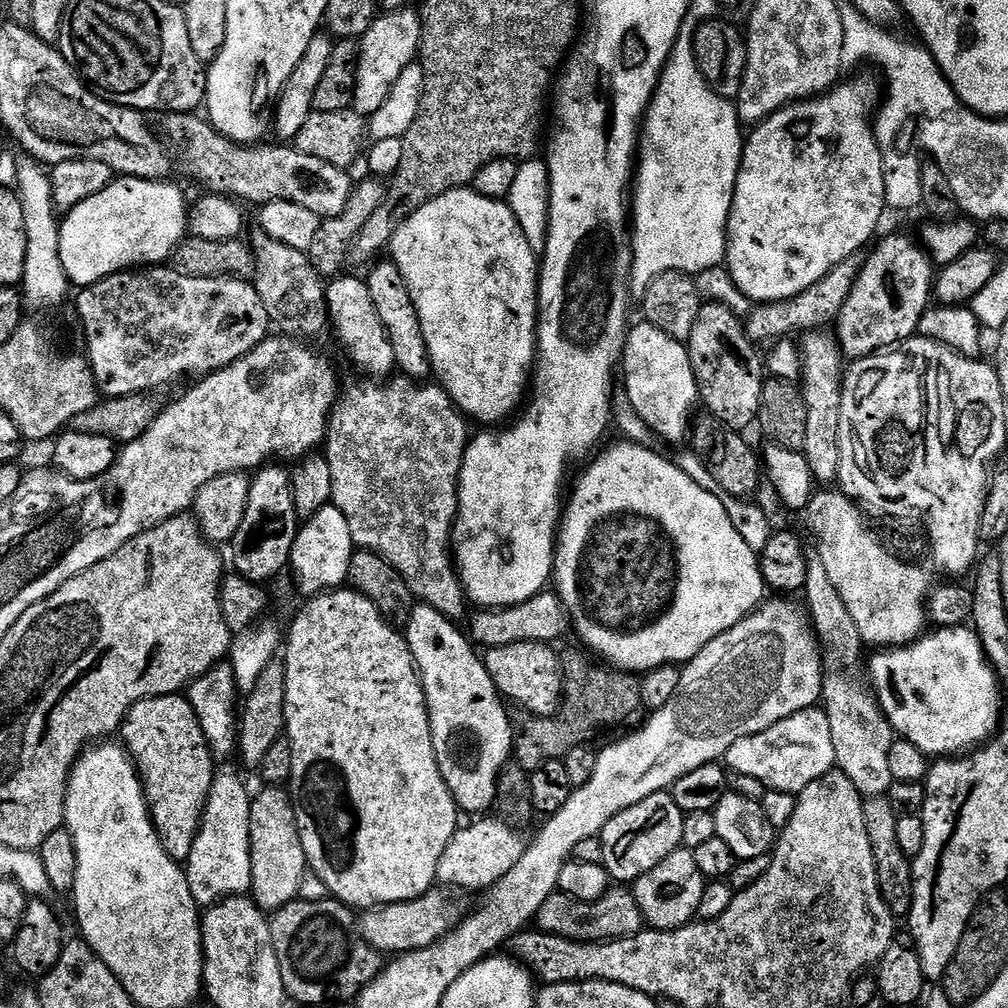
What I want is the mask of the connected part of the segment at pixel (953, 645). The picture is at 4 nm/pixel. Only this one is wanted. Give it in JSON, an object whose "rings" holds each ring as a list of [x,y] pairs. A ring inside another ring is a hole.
{"rings":[[[941,627],[929,631],[907,646],[880,650],[875,654],[877,656],[868,664],[868,676],[876,687],[874,692],[879,706],[892,728],[901,737],[914,742],[914,746],[918,746],[918,750],[922,750],[925,756],[956,758],[971,753],[997,731],[996,723],[1000,720],[1000,684],[992,673],[993,665],[985,656],[983,646],[971,627]]]}

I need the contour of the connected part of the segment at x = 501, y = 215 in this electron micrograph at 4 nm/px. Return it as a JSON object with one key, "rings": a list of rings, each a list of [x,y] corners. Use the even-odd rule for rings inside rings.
{"rings":[[[471,187],[455,188],[426,202],[426,206],[422,206],[417,212],[410,214],[410,218],[402,221],[398,230],[392,235],[391,252],[391,263],[400,272],[405,286],[410,290],[410,298],[418,310],[422,334],[426,338],[428,347],[428,357],[432,363],[431,371],[434,376],[436,372],[435,379],[439,387],[444,389],[453,405],[469,421],[477,420],[480,426],[496,426],[507,421],[509,419],[507,416],[516,407],[517,409],[521,407],[520,399],[524,396],[524,368],[531,369],[536,359],[536,321],[538,319],[538,252],[530,246],[526,234],[522,234],[511,207],[504,200],[490,200],[480,196]]]}

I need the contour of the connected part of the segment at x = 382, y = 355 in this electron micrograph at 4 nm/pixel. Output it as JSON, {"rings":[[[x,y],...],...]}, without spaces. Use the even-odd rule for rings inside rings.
{"rings":[[[336,278],[327,285],[326,288],[326,316],[330,321],[330,328],[336,331],[336,336],[340,339],[342,347],[348,351],[348,356],[364,372],[369,372],[369,377],[384,378],[389,375],[388,371],[393,371],[392,348],[388,345],[388,335],[384,332],[382,322],[374,310],[374,302],[368,293],[367,283],[360,280],[344,280],[345,278]]]}

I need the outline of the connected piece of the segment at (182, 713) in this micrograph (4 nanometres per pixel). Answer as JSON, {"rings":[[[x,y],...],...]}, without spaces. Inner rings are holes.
{"rings":[[[183,695],[156,696],[153,700],[144,700],[140,704],[135,704],[122,725],[123,732],[125,740],[123,743],[143,783],[144,799],[147,801],[148,811],[162,846],[171,860],[187,861],[190,850],[194,846],[196,833],[200,830],[204,804],[208,801],[214,775],[214,767],[212,768],[214,757],[202,734],[202,726],[198,722],[196,711],[193,710],[192,703]]]}

